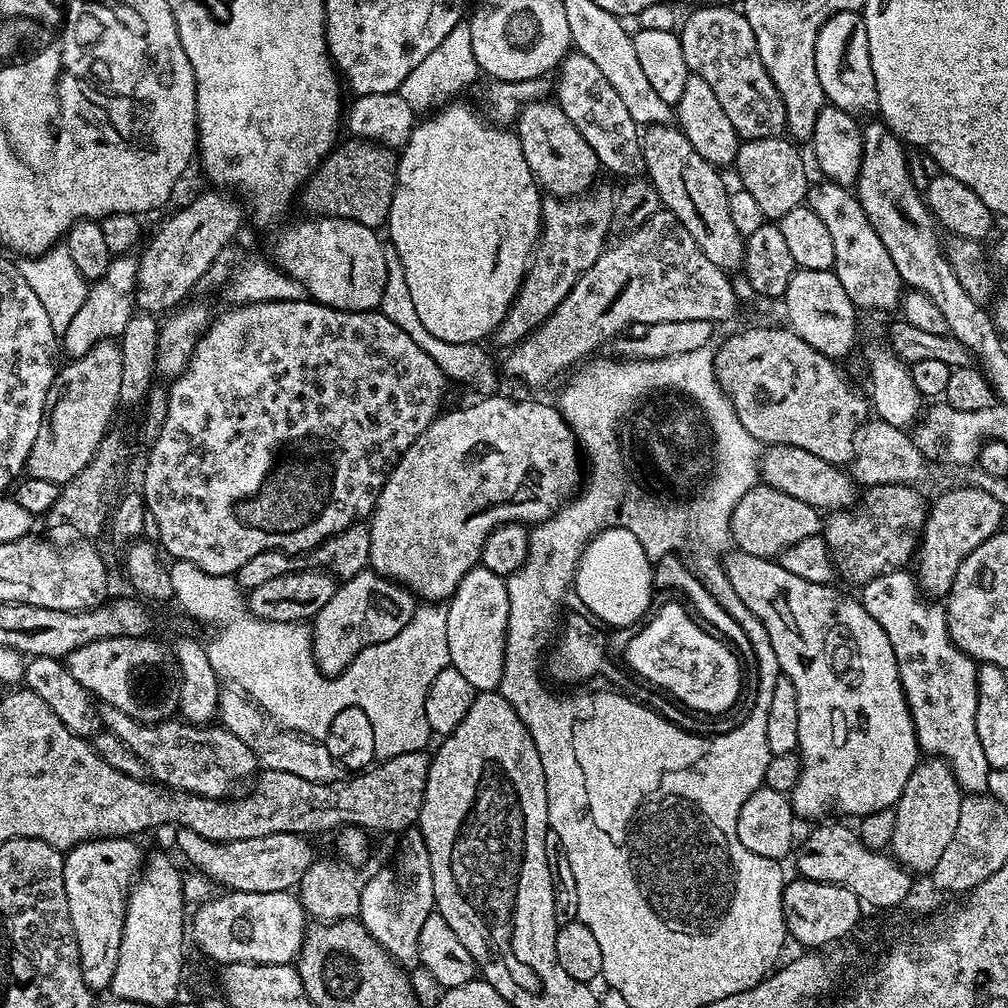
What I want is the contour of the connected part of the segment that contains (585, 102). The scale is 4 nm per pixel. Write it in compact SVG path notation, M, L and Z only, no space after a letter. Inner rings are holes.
M579 50L573 51L560 61L559 72L555 103L560 105L566 118L574 122L578 134L586 138L590 150L594 150L597 161L620 176L639 177L645 171L643 150L634 120L627 113L618 87L610 86L610 82L606 80L602 71L598 70L598 66L594 66L594 62L590 62L590 58L586 58Z

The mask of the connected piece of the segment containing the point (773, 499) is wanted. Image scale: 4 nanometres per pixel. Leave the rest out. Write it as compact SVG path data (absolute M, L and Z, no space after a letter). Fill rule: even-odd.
M760 482L749 487L737 502L731 520L731 539L745 556L776 558L804 538L821 535L820 516L821 513L806 502L790 494L782 494L782 490L774 490L769 484Z

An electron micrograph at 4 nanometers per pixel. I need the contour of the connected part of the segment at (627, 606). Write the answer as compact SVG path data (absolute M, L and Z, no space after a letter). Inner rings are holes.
M613 526L601 531L587 542L579 553L579 559L572 565L570 606L580 608L588 616L604 616L610 620L618 632L628 630L630 620L640 612L646 612L650 590L654 590L654 578L650 572L652 559L646 550L638 548L638 540L628 526ZM650 576L650 585L648 584ZM596 610L624 610L624 612L596 612Z

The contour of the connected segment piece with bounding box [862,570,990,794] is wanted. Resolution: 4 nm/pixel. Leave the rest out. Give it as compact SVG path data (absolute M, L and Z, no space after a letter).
M887 570L863 585L862 603L864 609L886 630L886 638L890 638L890 646L894 650L896 665L900 671L900 684L904 695L908 697L908 708L912 715L912 724L916 727L916 742L925 753L936 758L943 758L952 765L961 789L968 794L980 794L987 789L988 773L986 754L982 754L982 744L978 742L976 733L976 669L969 656L960 651L952 642L948 633L948 618L943 607L927 604L920 600L922 589L917 577L908 570Z

